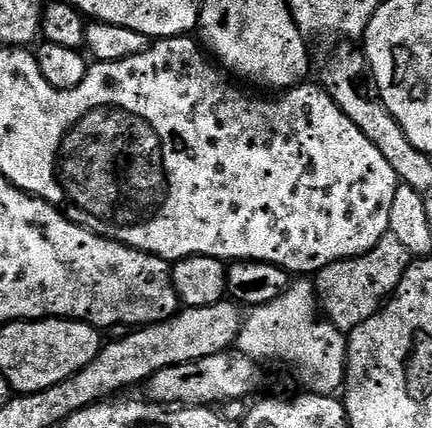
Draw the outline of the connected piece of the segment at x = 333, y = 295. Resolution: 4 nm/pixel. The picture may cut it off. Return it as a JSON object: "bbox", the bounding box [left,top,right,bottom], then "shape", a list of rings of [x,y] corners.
{"bbox":[315,232,411,331],"shape":[[[388,232],[371,251],[323,267],[315,275],[315,288],[324,316],[336,329],[352,331],[359,323],[371,319],[371,315],[378,313],[392,297],[409,264],[411,258],[407,247],[403,247],[403,243]]]}

